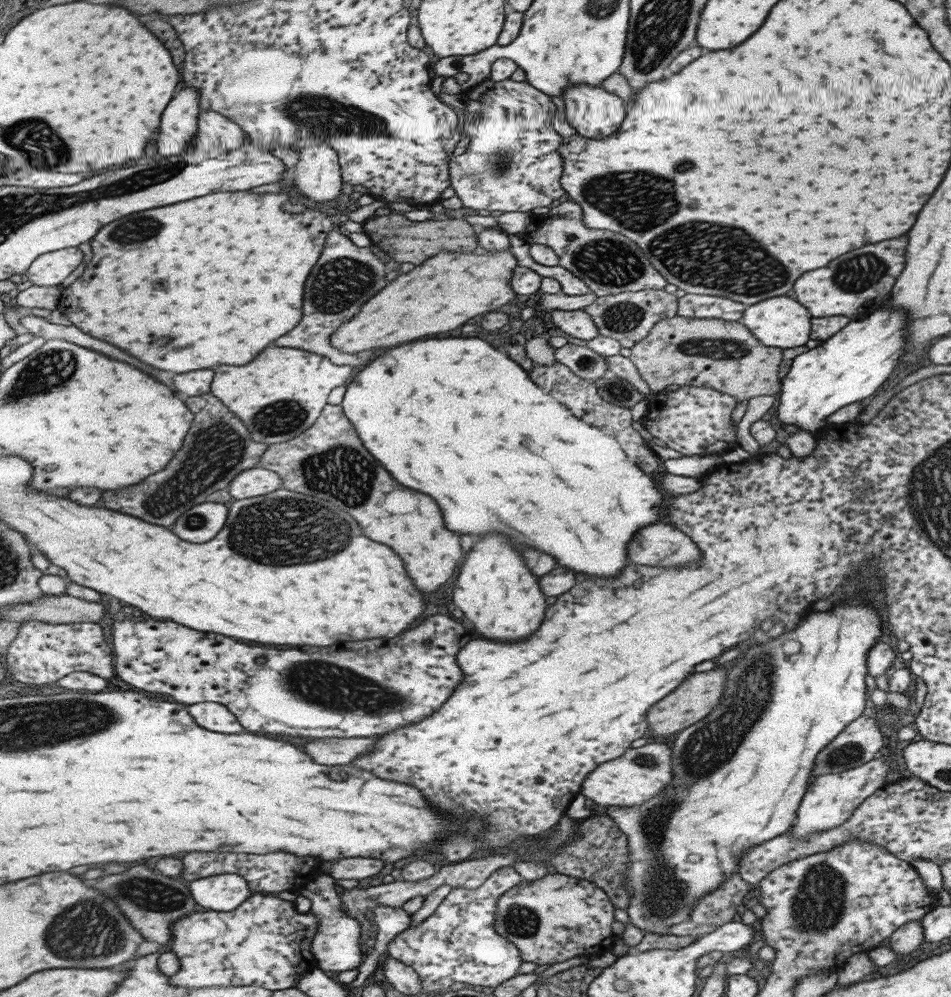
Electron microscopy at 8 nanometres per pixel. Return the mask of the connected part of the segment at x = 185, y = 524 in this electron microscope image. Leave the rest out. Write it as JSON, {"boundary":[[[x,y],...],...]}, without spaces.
{"boundary":[[[205,502],[184,512],[175,524],[173,532],[187,542],[209,542],[225,528],[229,511],[225,504]]]}

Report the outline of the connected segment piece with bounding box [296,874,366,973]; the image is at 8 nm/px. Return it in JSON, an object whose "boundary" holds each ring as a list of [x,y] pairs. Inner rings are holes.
{"boundary":[[[329,874],[319,876],[309,886],[297,890],[296,894],[308,898],[312,902],[311,910],[320,918],[320,930],[318,930],[311,947],[318,967],[323,971],[336,971],[338,973],[358,970],[366,957],[363,950],[359,949],[361,948],[362,926],[356,918],[351,918],[350,914],[344,910],[341,894],[335,892],[335,880]]]}

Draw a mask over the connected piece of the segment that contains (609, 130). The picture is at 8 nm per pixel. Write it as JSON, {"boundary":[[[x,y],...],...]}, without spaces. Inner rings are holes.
{"boundary":[[[576,84],[575,86],[570,86],[564,92],[564,96],[559,103],[567,120],[576,129],[576,133],[583,135],[583,137],[601,140],[601,138],[607,138],[607,136],[615,134],[621,128],[628,110],[624,100],[625,98],[609,92],[608,89],[602,86]]]}

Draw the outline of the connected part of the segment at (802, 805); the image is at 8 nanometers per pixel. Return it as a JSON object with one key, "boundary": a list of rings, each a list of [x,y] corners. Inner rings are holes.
{"boundary":[[[877,755],[855,768],[850,768],[837,774],[825,774],[814,777],[807,785],[804,795],[799,801],[796,810],[796,819],[791,827],[791,832],[796,839],[808,837],[810,834],[826,831],[839,826],[852,815],[853,809],[871,796],[878,788],[886,784],[886,776],[890,766],[883,757]]]}

